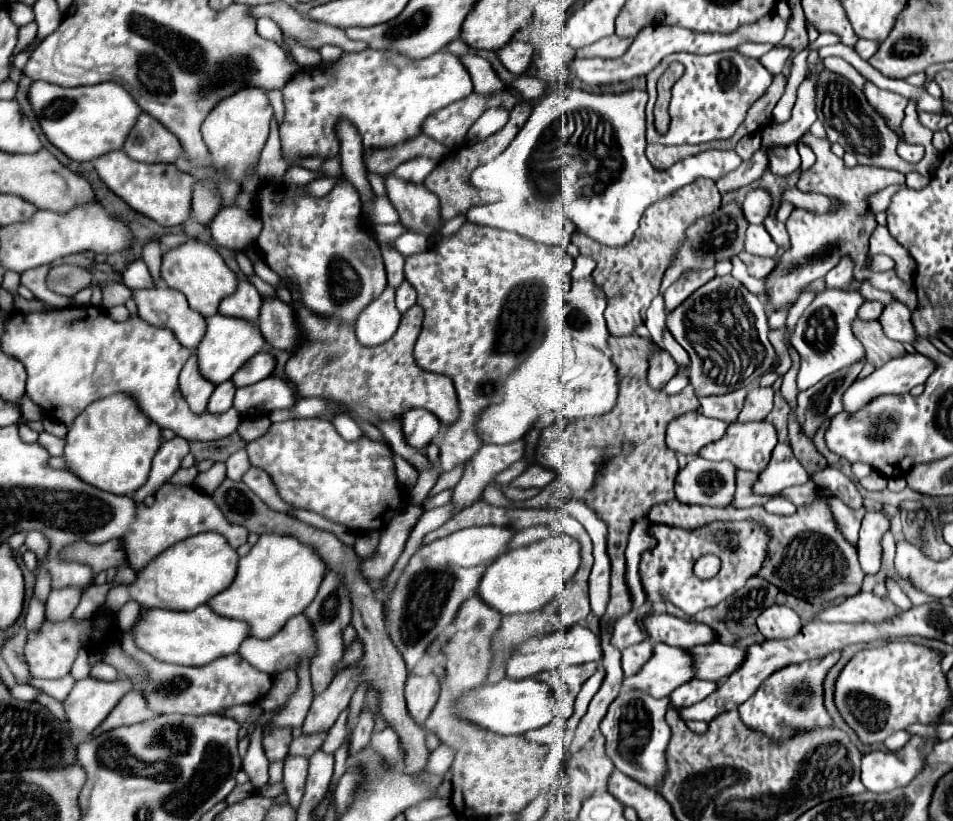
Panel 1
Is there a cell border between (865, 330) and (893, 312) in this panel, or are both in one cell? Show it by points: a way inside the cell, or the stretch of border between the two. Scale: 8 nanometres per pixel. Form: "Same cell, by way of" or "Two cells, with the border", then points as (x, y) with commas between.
Two cells, with the border (878, 320), (880, 322), (880, 325), (882, 326), (882, 329), (884, 330), (884, 333), (890, 339), (905, 344)

